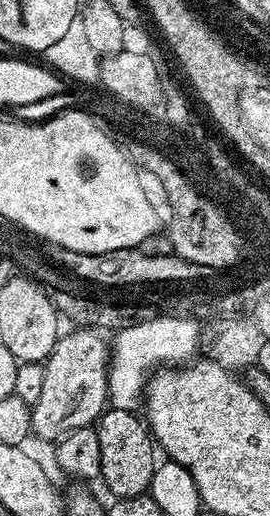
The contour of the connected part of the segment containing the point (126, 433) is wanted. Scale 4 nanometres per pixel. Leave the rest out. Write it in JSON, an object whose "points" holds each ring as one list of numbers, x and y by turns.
{"points":[[108,408,97,422,100,440,101,465,99,477,112,498,141,497,150,490,153,471,157,464,157,446,142,416,130,409]]}

